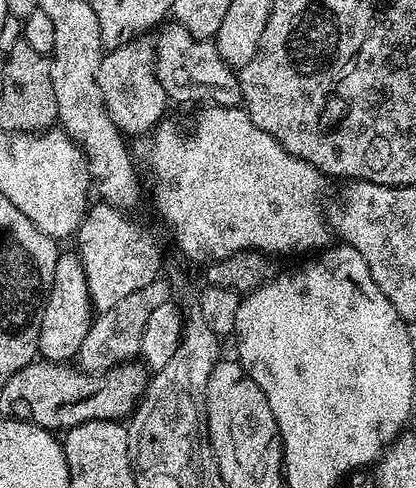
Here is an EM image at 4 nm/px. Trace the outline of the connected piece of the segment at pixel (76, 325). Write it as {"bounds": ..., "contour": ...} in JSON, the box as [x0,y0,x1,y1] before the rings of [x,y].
{"bounds":[38,251,93,362],"contour":[[[63,251],[56,260],[53,286],[49,292],[49,300],[42,310],[42,326],[38,337],[39,355],[50,362],[68,362],[75,359],[93,319],[93,302],[81,259],[75,251]]]}

